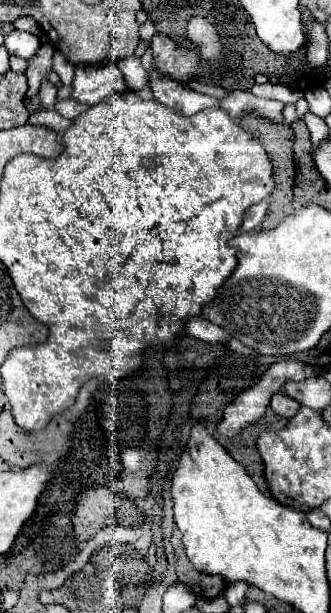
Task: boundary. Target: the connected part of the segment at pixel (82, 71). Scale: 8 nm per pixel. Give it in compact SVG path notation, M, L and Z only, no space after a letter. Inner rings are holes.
M77 65L71 83L71 99L95 105L113 93L127 89L123 73L115 65Z

